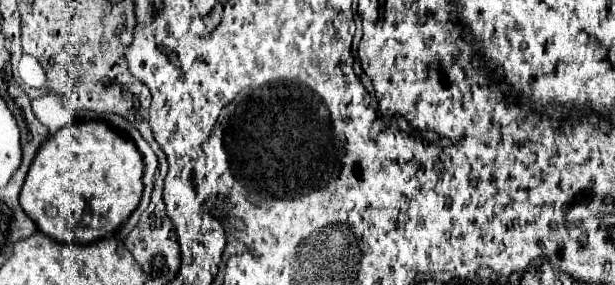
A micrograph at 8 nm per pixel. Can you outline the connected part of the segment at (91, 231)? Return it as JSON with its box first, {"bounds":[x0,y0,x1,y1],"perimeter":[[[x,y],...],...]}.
{"bounds":[20,121,144,243],"perimeter":[[[74,121],[62,127],[54,137],[48,137],[38,149],[20,191],[20,205],[44,235],[62,241],[70,239],[74,243],[92,243],[112,235],[138,207],[144,187],[142,173],[142,155],[132,141],[120,137],[102,121]]]}

